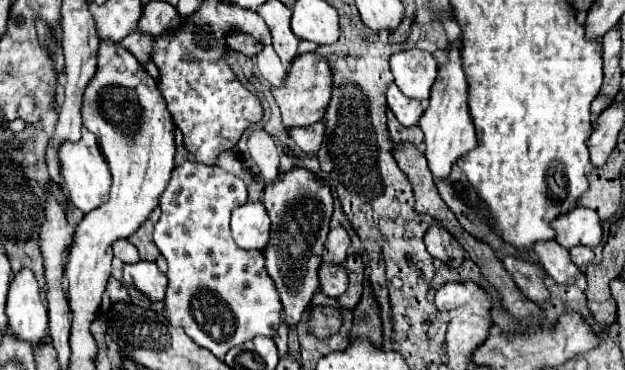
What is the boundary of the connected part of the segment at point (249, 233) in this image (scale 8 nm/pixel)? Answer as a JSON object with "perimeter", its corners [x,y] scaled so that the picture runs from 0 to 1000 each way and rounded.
{"perimeter":[[[395,546],[379,557],[370,578],[370,632],[382,670],[421,681],[430,654],[434,600],[418,546]]]}

